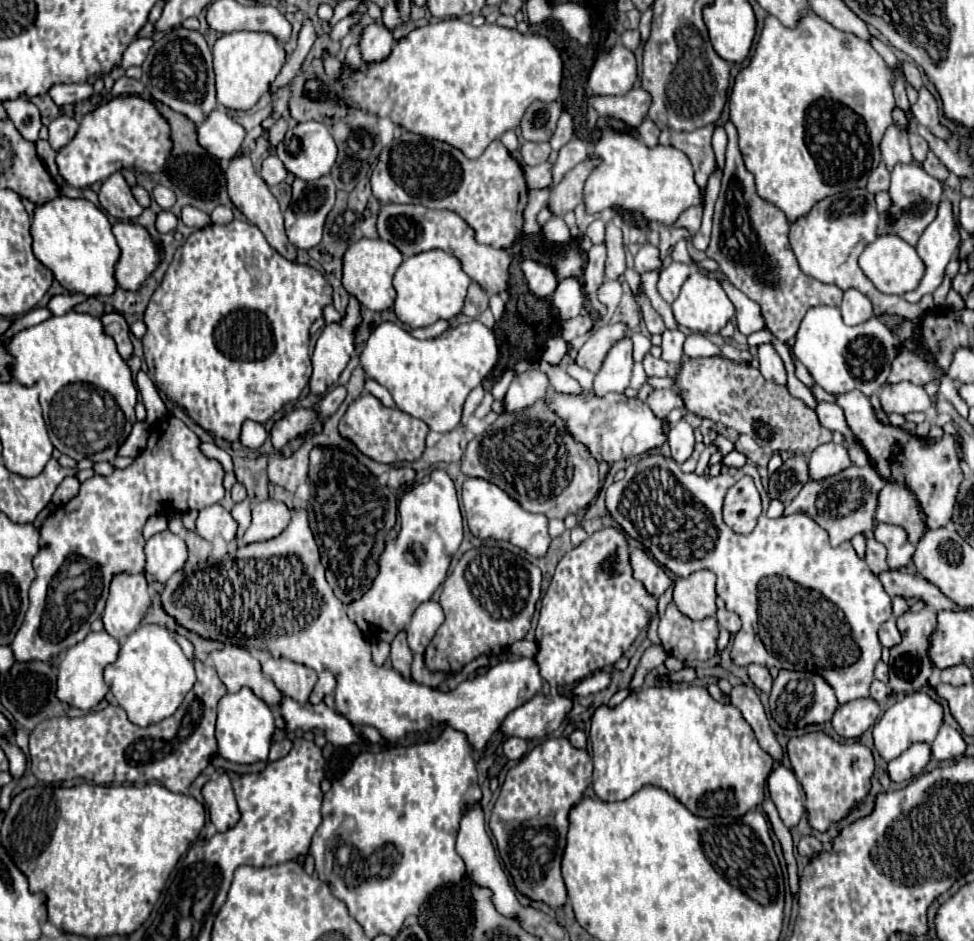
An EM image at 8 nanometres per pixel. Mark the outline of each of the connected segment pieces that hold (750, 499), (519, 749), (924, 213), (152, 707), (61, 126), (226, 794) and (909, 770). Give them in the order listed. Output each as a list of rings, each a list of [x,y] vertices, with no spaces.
[[[744,476],[728,488],[722,508],[722,516],[728,528],[732,528],[736,534],[750,534],[756,528],[760,512],[760,494],[750,476]]]
[[[508,738],[504,742],[504,754],[510,758],[510,760],[520,760],[528,750],[528,744],[526,740],[522,738]]]
[[[898,164],[892,170],[890,182],[890,208],[888,208],[888,224],[884,224],[884,234],[894,234],[906,240],[910,246],[916,246],[924,228],[936,218],[938,204],[942,202],[942,182],[932,178],[922,170],[920,164]]]
[[[144,624],[120,646],[116,662],[108,664],[104,670],[104,680],[116,702],[126,710],[130,722],[150,726],[162,722],[178,710],[184,696],[196,682],[196,672],[194,664],[184,656],[182,648],[164,626]]]
[[[58,116],[48,126],[48,132],[50,132],[48,142],[50,142],[50,146],[54,150],[64,148],[74,138],[76,130],[78,130],[78,122],[74,118],[70,118],[70,116]]]
[[[226,772],[208,780],[202,788],[202,796],[204,796],[204,802],[208,804],[210,820],[218,832],[226,832],[238,822],[240,812],[234,798],[230,776]]]
[[[918,742],[914,746],[910,746],[910,750],[906,750],[906,754],[888,762],[888,774],[894,782],[912,780],[924,770],[924,766],[930,762],[930,758],[932,758],[930,744]]]

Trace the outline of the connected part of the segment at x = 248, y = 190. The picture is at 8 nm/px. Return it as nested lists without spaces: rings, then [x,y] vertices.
[[[240,156],[240,158],[232,158],[230,164],[228,164],[228,170],[226,170],[226,186],[228,186],[228,194],[230,194],[230,200],[234,202],[234,206],[252,222],[256,224],[262,234],[266,236],[268,244],[278,250],[284,258],[296,262],[296,246],[286,238],[284,234],[284,220],[282,220],[282,212],[278,208],[278,202],[276,198],[272,196],[272,192],[268,190],[266,182],[260,178],[260,174],[254,170],[254,164],[248,156]]]

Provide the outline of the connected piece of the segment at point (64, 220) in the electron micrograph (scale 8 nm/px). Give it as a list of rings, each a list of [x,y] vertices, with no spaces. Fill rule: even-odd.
[[[58,196],[46,206],[38,206],[32,218],[34,256],[52,270],[54,278],[68,290],[84,296],[110,296],[118,288],[114,270],[120,260],[120,248],[112,234],[106,214],[88,200]]]

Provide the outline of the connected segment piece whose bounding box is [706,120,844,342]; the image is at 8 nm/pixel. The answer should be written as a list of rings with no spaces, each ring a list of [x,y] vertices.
[[[728,120],[724,128],[728,134],[726,166],[720,196],[714,208],[712,240],[706,248],[706,256],[718,264],[718,270],[734,288],[760,304],[770,332],[778,340],[786,342],[796,336],[800,322],[810,308],[820,304],[840,306],[844,292],[834,284],[822,284],[800,270],[798,260],[788,244],[788,220],[784,212],[758,196],[754,176],[746,170],[738,148],[736,126]]]

